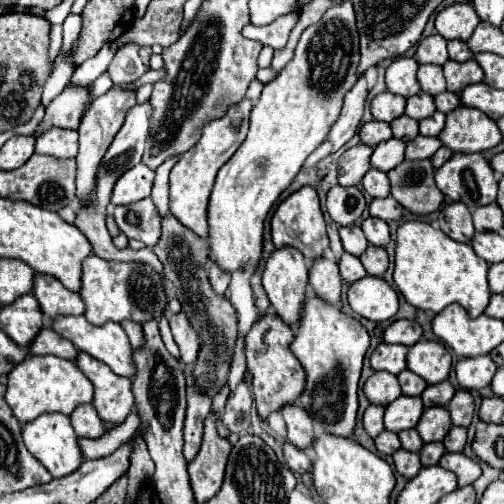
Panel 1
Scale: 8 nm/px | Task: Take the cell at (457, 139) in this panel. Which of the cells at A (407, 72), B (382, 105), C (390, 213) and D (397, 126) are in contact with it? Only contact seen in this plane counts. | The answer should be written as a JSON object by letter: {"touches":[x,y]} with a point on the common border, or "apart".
{"A":"apart","B":"apart","C":"apart","D":"apart"}

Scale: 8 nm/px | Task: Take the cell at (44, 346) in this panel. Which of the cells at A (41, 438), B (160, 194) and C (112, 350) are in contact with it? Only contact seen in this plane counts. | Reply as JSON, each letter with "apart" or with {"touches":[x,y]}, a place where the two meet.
{"A":"apart","B":"apart","C":{"touches":[62,336]}}

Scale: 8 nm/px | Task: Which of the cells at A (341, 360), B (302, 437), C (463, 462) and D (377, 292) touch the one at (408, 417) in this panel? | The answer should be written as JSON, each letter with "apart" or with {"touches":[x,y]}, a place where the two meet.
{"A":"apart","B":"apart","C":"apart","D":"apart"}

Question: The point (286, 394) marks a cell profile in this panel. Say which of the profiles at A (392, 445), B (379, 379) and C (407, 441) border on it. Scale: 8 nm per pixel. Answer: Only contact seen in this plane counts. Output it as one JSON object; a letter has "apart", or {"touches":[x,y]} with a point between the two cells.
{"A":"apart","B":"apart","C":"apart"}

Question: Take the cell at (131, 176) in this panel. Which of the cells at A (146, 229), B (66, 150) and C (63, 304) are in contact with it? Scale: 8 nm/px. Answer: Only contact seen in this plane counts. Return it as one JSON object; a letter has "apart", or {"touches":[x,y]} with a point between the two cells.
{"A":{"touches":[132,202]},"B":"apart","C":"apart"}

